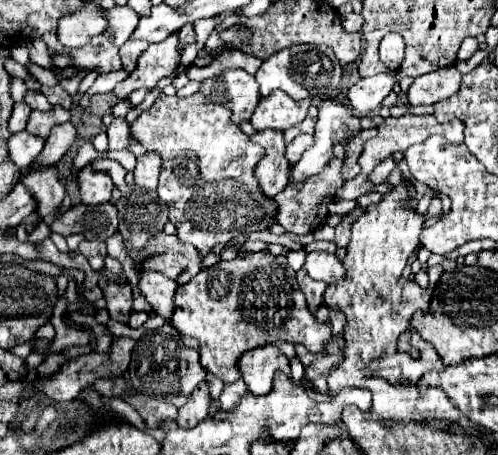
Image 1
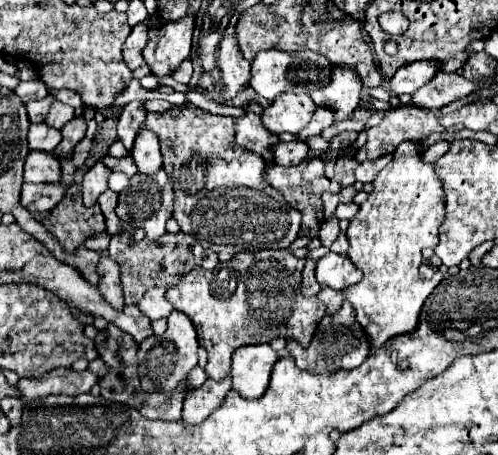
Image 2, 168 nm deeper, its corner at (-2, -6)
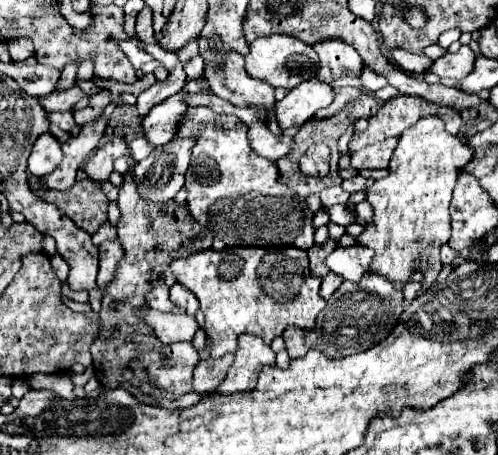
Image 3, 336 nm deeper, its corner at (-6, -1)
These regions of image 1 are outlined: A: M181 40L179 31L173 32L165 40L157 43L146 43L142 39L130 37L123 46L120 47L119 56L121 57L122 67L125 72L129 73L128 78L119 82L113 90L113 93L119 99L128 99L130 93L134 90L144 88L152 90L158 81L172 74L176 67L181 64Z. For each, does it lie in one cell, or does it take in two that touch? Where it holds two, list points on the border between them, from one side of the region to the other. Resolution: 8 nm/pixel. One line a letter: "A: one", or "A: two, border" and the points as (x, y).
A: two, border (149, 43), (137, 58), (131, 73)

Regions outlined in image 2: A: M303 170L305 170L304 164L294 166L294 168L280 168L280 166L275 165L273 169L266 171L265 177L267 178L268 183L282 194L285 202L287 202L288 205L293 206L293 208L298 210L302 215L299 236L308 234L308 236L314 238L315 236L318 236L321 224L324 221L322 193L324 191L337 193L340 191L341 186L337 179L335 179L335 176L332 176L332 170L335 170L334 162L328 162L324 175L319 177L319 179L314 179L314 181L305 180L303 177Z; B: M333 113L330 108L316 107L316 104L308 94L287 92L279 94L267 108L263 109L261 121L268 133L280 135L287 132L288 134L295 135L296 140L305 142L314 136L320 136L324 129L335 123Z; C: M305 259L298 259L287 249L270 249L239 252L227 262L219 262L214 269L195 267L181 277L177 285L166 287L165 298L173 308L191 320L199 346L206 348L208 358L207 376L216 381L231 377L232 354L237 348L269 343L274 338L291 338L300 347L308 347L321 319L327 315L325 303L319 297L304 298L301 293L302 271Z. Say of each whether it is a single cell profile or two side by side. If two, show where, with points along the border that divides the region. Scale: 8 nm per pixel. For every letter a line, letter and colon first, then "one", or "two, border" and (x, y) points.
A: one
B: two, border (317, 107), (311, 114), (309, 121), (295, 135)
C: one

